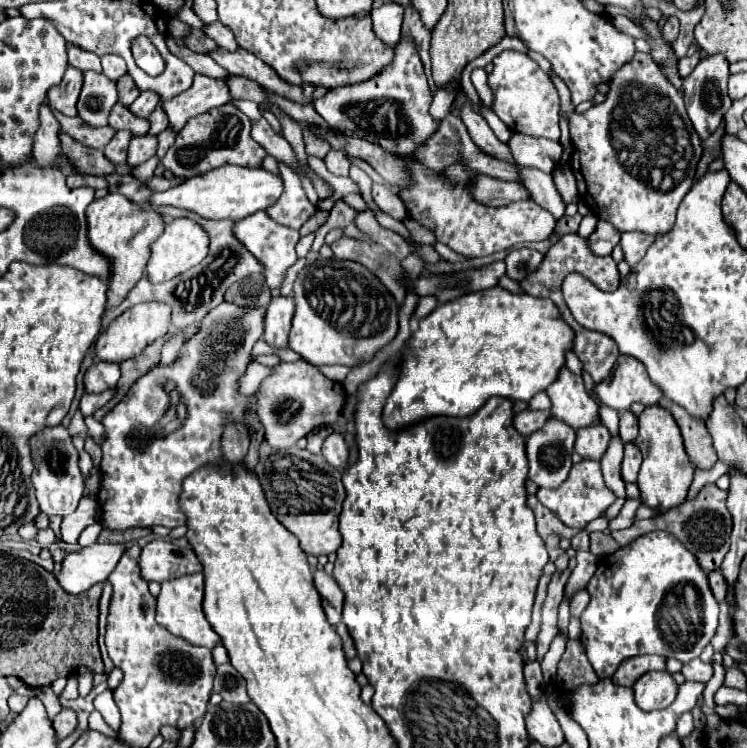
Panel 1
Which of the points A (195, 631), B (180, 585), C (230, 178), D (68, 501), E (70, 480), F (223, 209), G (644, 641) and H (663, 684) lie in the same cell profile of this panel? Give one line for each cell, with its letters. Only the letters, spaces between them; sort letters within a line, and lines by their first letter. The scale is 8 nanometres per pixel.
A B
C F
D E
G
H

